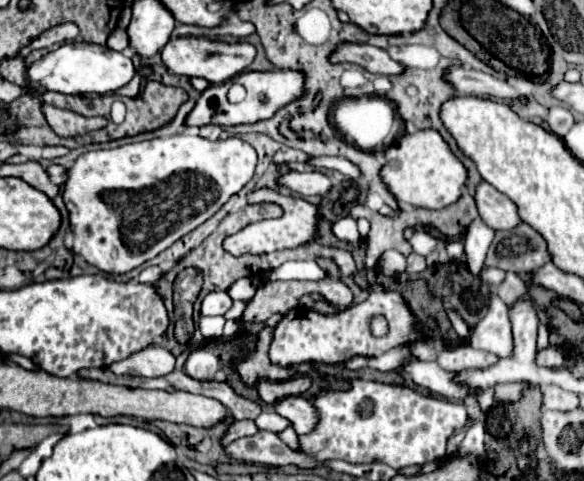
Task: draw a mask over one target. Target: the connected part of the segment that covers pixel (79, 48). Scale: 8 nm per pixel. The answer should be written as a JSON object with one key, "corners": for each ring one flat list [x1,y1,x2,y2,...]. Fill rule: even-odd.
{"corners":[[69,42,43,58,33,62,27,68,27,80,31,86,39,86,43,90,61,92,61,94,111,94,117,88,125,86,135,74,133,62,123,52,115,52,107,46,93,46,89,42]]}

